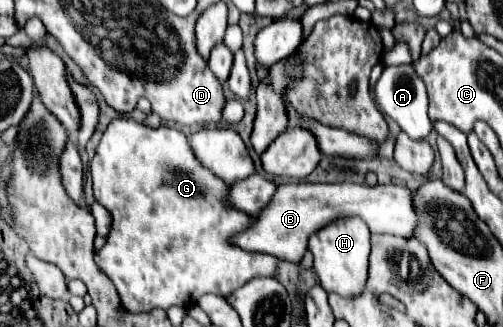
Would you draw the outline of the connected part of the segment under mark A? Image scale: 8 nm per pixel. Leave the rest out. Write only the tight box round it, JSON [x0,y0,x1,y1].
[376,65,432,141]

